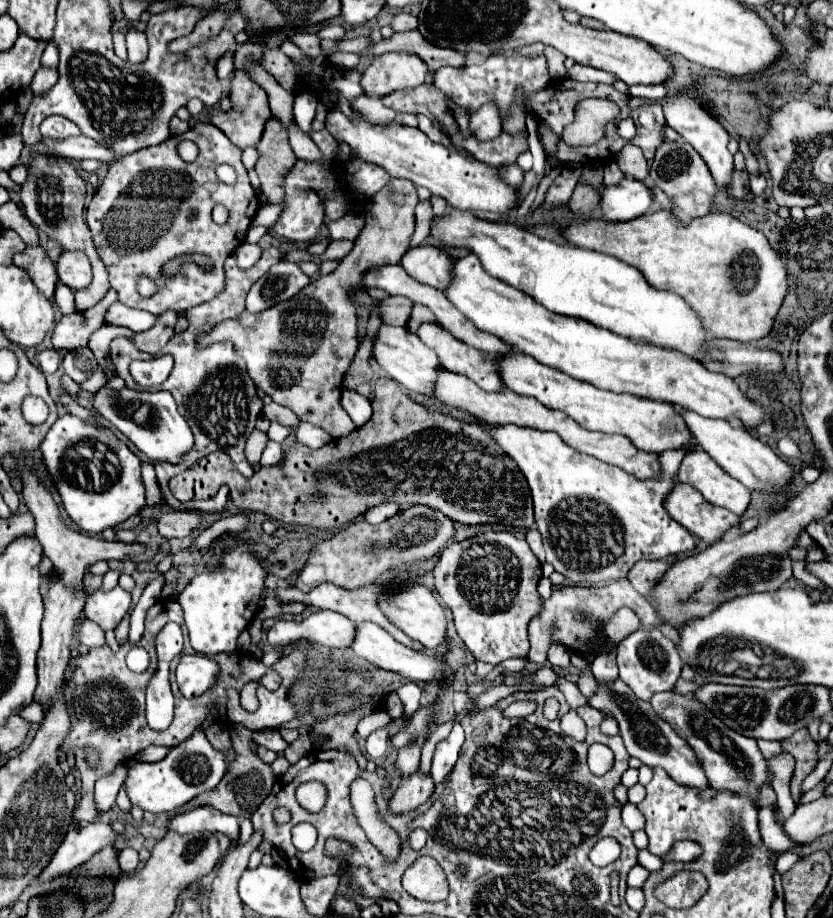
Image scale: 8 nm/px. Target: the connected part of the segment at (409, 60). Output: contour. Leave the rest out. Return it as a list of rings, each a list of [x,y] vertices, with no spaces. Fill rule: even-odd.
[[[387,52],[365,70],[361,86],[367,96],[385,96],[401,88],[415,88],[425,82],[427,64],[413,52]]]

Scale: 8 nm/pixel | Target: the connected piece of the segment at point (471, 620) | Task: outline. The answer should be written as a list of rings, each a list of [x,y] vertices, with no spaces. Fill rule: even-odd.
[[[483,532],[469,540],[455,542],[445,552],[441,552],[439,562],[433,568],[435,588],[441,594],[443,602],[451,608],[455,628],[459,638],[465,642],[467,650],[475,656],[475,660],[483,660],[489,664],[501,664],[509,658],[525,658],[529,652],[527,640],[527,624],[539,612],[539,594],[537,582],[541,578],[541,562],[533,556],[529,544],[517,538],[511,532]]]

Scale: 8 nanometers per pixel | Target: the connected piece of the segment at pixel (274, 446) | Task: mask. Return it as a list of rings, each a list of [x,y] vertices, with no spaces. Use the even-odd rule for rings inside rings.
[[[269,440],[267,446],[265,446],[265,450],[263,450],[261,462],[263,462],[263,464],[277,464],[281,458],[283,458],[283,454],[281,454],[281,444]]]

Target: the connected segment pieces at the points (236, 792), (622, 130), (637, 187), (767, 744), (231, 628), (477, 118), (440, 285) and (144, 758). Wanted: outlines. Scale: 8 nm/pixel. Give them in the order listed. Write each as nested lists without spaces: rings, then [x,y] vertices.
[[[239,724],[239,726],[231,726],[229,734],[231,734],[231,740],[233,740],[233,748],[237,752],[235,762],[229,766],[221,784],[217,784],[217,788],[213,792],[205,792],[205,794],[197,796],[193,802],[185,804],[181,810],[195,808],[195,806],[201,806],[201,804],[211,804],[213,808],[217,808],[223,814],[249,818],[253,814],[253,810],[261,804],[261,800],[265,800],[265,796],[271,792],[271,788],[275,784],[275,774],[271,772],[271,766],[265,764],[255,752],[249,752],[249,744],[253,744],[253,732],[249,728],[245,728],[243,724]]]
[[[631,117],[617,122],[617,133],[628,141],[635,136],[636,128]]]
[[[623,178],[617,186],[607,186],[601,196],[603,218],[611,222],[633,220],[653,208],[651,190],[635,178]]]
[[[757,740],[757,744],[759,744],[759,748],[761,748],[761,752],[763,752],[763,756],[767,760],[771,756],[775,756],[775,754],[781,752],[781,744],[779,742],[773,742],[773,740]]]
[[[249,545],[227,546],[222,552],[219,569],[195,576],[177,596],[177,602],[185,612],[189,642],[197,654],[205,656],[235,652],[237,636],[249,626],[249,622],[257,614],[257,600],[265,578],[265,570]]]
[[[485,104],[481,106],[473,116],[471,116],[471,122],[469,122],[469,128],[473,132],[473,136],[477,140],[493,140],[501,134],[501,118],[499,118],[499,112],[493,104]]]
[[[435,246],[409,248],[405,256],[401,258],[401,266],[405,268],[409,276],[437,290],[447,288],[453,274],[453,262],[455,260],[451,260],[445,250],[435,248]]]
[[[149,746],[149,748],[141,750],[135,758],[141,760],[141,762],[157,762],[157,760],[165,758],[167,752],[169,752],[169,748],[163,748],[163,746]]]

